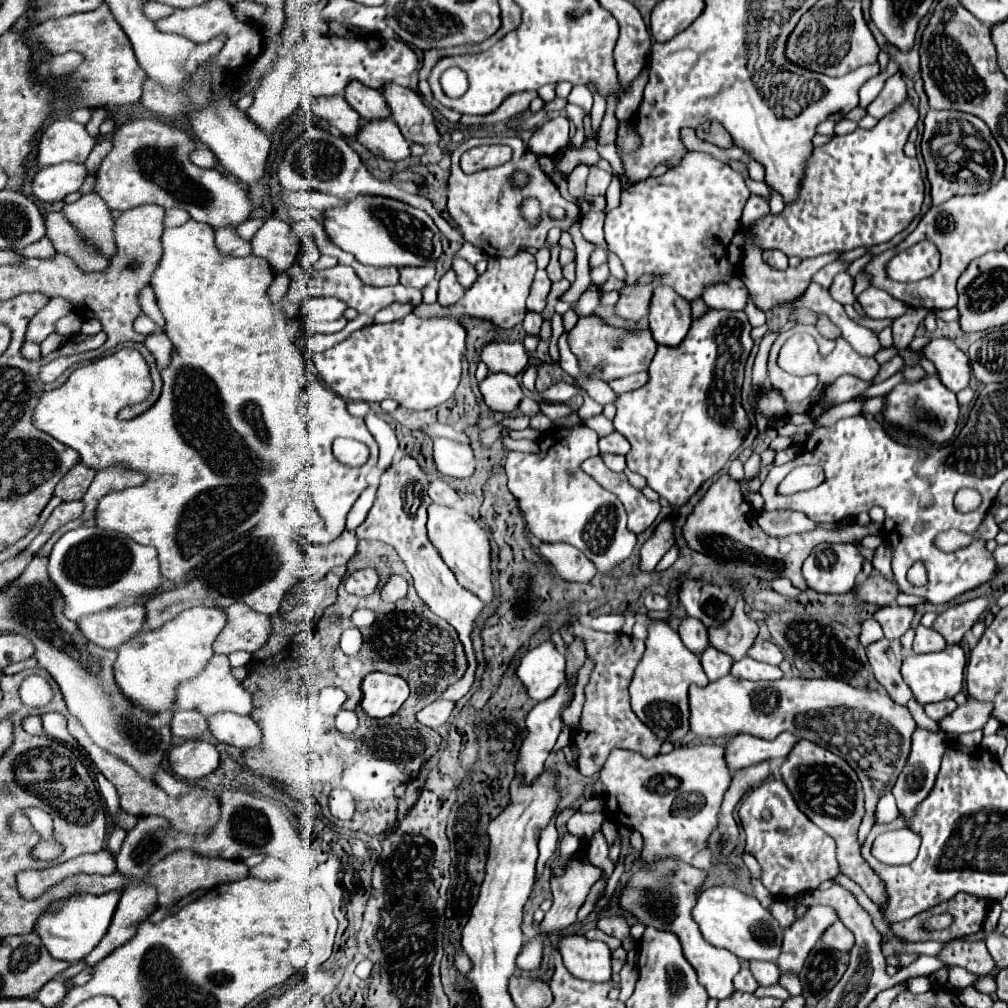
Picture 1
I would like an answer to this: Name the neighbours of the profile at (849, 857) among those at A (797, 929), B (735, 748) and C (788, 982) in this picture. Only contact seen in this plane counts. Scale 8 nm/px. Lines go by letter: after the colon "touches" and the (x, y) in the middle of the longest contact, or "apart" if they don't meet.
A: apart
B: touches (786, 757)
C: apart

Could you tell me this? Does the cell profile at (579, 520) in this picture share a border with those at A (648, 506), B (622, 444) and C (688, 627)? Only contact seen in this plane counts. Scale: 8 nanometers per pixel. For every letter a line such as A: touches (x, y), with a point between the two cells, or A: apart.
A: touches (610, 492)
B: touches (598, 446)
C: apart

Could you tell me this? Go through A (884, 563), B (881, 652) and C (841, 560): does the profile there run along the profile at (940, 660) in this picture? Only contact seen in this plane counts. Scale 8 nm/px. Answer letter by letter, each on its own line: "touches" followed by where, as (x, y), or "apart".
A: apart
B: touches (902, 676)
C: apart

